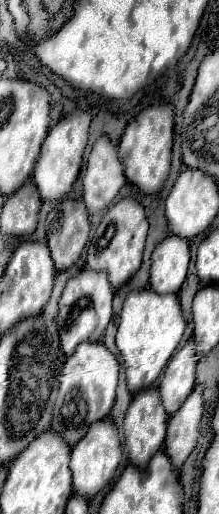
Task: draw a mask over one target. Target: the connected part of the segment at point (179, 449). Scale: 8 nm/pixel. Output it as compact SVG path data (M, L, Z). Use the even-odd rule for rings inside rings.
M197 385L191 397L187 397L187 401L181 405L179 413L175 413L169 419L165 453L171 459L175 471L181 469L181 465L197 445L201 417L203 417L203 385Z

